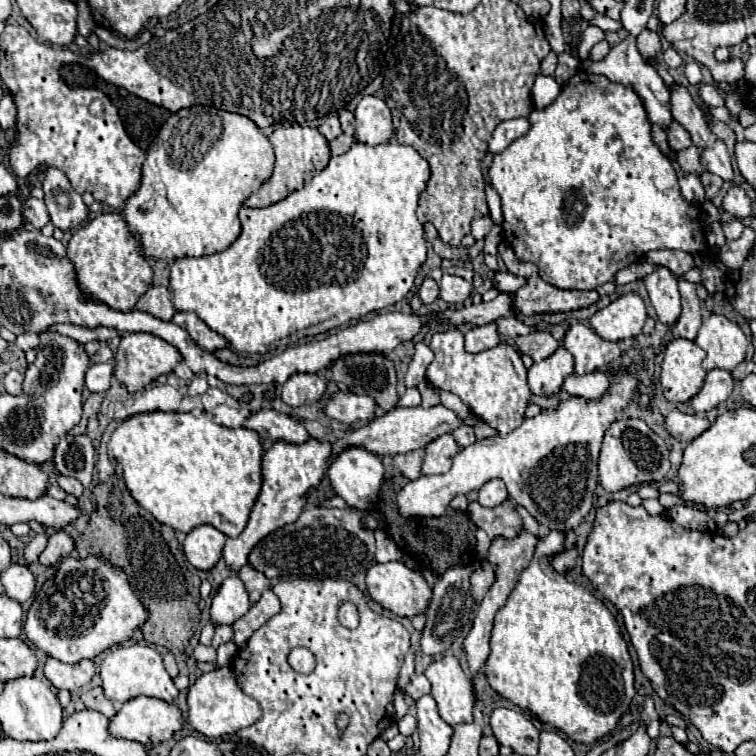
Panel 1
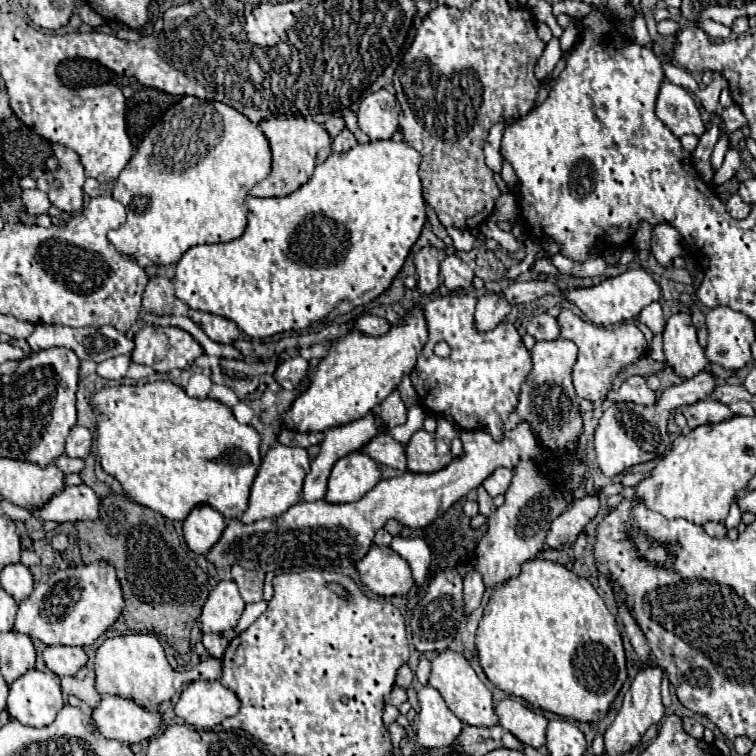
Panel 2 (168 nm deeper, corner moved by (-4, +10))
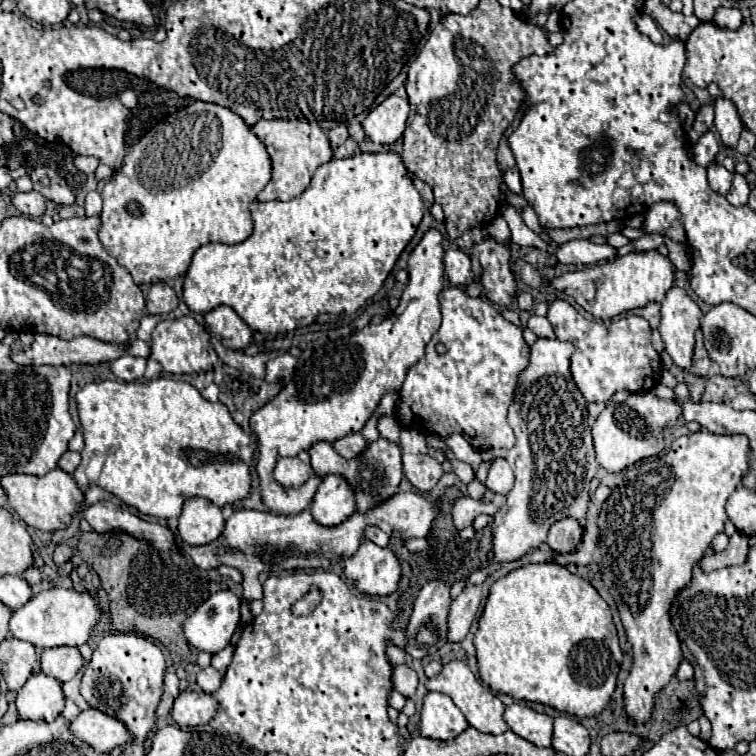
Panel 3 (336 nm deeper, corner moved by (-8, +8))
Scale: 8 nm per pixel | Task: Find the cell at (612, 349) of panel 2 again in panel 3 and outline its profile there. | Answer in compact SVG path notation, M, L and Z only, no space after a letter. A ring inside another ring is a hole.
M554 299L548 301L548 321L560 341L570 341L576 349L570 357L570 371L576 387L588 403L610 401L616 391L644 393L652 391L662 373L662 363L658 351L650 341L650 323L644 317L628 315L608 321L588 321L584 319L568 301Z

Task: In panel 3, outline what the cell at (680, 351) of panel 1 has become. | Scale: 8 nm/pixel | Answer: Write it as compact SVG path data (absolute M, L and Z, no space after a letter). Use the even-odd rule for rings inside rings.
M670 287L660 303L660 335L666 343L666 353L684 369L692 367L694 333L700 325L702 311L696 301L680 287Z

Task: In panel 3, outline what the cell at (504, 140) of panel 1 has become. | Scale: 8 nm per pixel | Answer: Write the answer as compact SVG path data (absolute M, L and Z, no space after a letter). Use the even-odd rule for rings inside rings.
M512 167L512 169L508 169L508 171L506 171L506 175L504 175L504 181L506 181L506 185L508 185L508 189L510 189L512 193L516 193L516 195L522 195L520 173L518 173L518 169L516 169L516 167Z

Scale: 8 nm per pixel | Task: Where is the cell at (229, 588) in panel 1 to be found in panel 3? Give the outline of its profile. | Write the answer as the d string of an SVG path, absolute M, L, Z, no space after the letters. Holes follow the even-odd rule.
M232 591L210 595L186 621L184 637L190 647L210 655L222 651L240 623L240 599Z

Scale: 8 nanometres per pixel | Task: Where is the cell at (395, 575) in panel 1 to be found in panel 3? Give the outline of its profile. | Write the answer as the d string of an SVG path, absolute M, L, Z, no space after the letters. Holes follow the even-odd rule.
M364 539L352 557L340 557L340 565L358 591L378 597L394 593L402 575L396 555L370 539Z

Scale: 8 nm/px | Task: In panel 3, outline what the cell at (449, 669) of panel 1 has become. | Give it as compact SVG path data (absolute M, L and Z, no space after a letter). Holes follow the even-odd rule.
M450 661L444 665L442 673L434 679L428 679L426 681L426 687L428 691L440 691L444 695L450 695L452 701L456 703L456 707L464 713L466 721L478 729L480 733L492 733L492 735L500 735L504 731L508 731L508 723L504 721L502 713L506 709L506 705L488 689L484 687L476 677L474 673L470 671L470 667L464 663L464 661Z

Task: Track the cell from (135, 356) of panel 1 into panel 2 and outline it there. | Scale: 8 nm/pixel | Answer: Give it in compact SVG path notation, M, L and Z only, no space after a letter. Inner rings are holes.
M146 325L136 333L130 357L134 363L148 365L158 373L170 373L174 369L186 369L202 353L204 349L190 333L178 327Z

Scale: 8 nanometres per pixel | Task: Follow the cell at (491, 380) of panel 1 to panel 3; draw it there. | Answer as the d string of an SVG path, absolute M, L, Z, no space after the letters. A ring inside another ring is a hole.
M448 287L440 293L440 307L442 325L426 345L424 357L412 365L398 391L396 421L402 427L416 429L424 435L450 437L452 433L460 433L476 451L482 451L486 447L510 449L514 445L514 431L506 421L506 413L516 389L518 375L528 365L530 355L530 347L522 337L522 327L506 321L492 303L480 297L468 297L458 287ZM436 343L444 343L448 351L444 355L438 355L434 349Z

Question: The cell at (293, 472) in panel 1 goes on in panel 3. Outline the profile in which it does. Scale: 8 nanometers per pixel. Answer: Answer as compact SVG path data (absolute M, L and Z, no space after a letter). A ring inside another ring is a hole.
M286 457L276 463L274 477L284 487L302 487L312 477L312 469L298 457Z

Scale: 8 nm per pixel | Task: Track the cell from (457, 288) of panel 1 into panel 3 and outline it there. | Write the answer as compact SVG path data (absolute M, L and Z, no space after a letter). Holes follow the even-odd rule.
M448 249L444 255L446 275L452 285L468 285L474 281L470 257L460 249Z

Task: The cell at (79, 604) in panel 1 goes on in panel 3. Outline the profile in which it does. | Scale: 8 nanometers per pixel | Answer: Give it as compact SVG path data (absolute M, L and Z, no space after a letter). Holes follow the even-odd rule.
M54 587L48 591L40 591L24 607L12 613L8 635L20 641L28 641L40 649L62 647L62 645L80 647L82 643L88 641L90 631L94 629L98 619L100 619L100 607L92 593L78 593L74 589Z

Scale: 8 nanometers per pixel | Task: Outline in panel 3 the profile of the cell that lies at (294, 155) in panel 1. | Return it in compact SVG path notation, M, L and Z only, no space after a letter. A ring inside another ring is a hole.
M260 119L250 131L264 143L270 161L272 161L272 179L270 183L258 193L258 201L288 201L300 195L308 183L312 173L326 161L332 159L332 147L326 133L318 127L316 121L300 121L300 119Z

